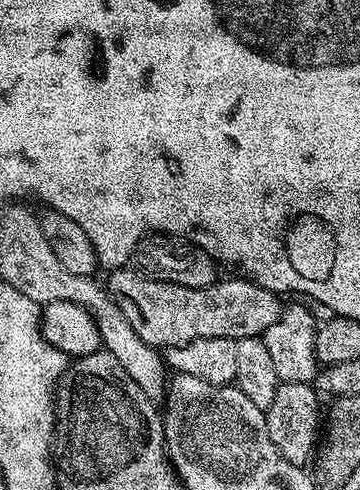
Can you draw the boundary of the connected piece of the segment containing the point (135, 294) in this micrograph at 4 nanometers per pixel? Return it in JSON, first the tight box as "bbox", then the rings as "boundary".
{"bbox":[108,268,284,348],"boundary":[[[126,268],[111,269],[114,271],[108,278],[110,296],[118,302],[120,311],[140,340],[155,348],[181,348],[201,338],[261,338],[268,328],[272,328],[272,324],[276,324],[284,309],[283,299],[279,295],[241,276],[230,276],[234,278],[226,278],[223,282],[222,279],[216,280],[204,288],[184,288],[180,284],[152,280],[137,268],[122,269]]]}

